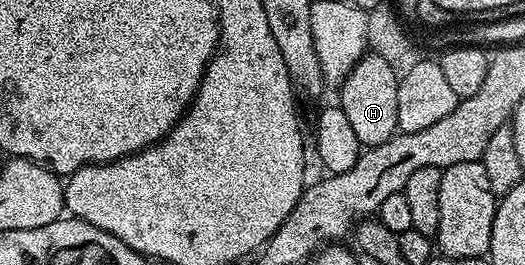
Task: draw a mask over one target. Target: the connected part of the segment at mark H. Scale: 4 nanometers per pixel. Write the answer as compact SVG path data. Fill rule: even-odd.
M365 54L352 67L339 90L338 104L346 114L347 121L353 126L355 137L358 137L364 148L382 144L398 132L398 75L381 56Z

